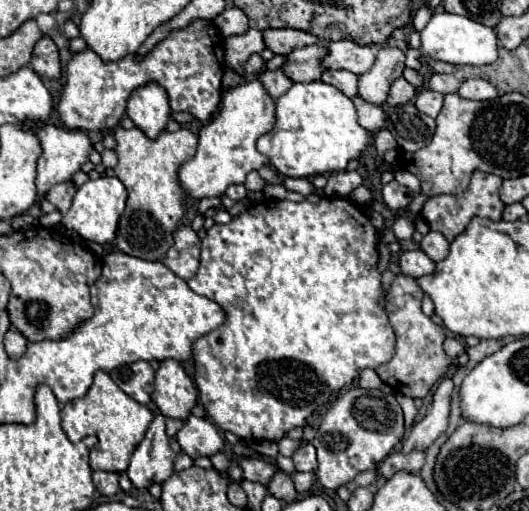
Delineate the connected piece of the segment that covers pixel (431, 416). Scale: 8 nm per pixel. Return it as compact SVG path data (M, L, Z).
M444 378L432 400L432 408L428 414L416 422L408 436L402 442L402 452L412 452L412 450L426 450L446 428L448 428L448 416L450 416L450 396L452 396L454 384L450 378Z

